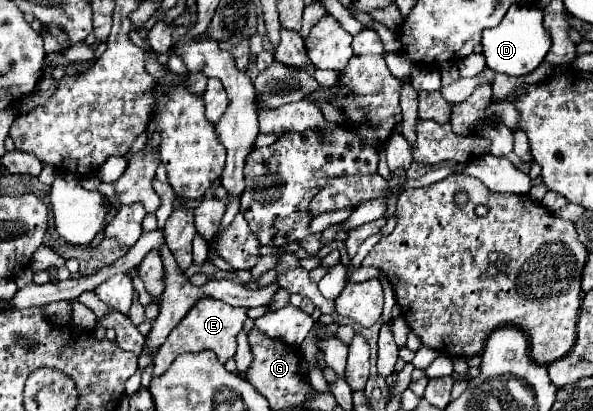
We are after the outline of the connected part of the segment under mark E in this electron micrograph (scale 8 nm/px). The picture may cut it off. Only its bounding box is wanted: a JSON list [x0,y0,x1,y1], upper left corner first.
[152,297,246,377]

